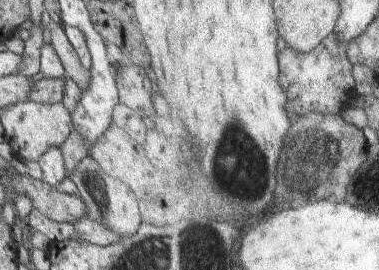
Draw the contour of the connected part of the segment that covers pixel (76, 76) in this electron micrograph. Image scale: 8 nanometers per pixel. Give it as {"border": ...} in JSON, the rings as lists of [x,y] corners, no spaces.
{"border":[[[51,22],[48,26],[50,46],[55,50],[59,61],[62,63],[65,75],[70,77],[73,82],[85,90],[89,86],[89,78],[91,76],[88,71],[82,68],[79,56],[75,53],[73,46],[69,43],[67,36],[65,35],[64,28],[60,24]]]}

